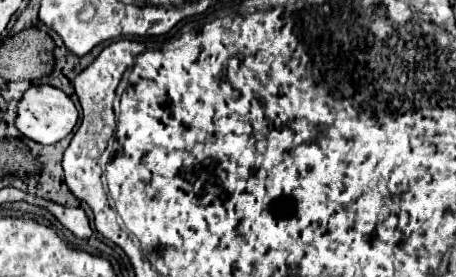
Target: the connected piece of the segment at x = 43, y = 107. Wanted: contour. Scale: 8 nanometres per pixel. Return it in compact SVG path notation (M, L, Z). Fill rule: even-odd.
M32 86L24 92L18 112L16 112L16 128L26 136L40 144L56 144L66 138L78 122L78 110L68 94L54 86Z

